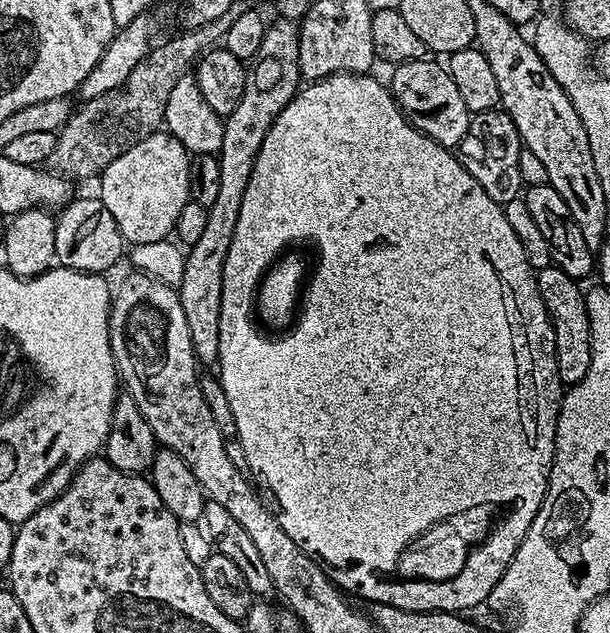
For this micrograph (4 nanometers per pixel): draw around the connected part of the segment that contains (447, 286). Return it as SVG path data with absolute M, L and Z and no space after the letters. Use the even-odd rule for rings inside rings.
M335 73L320 81L305 84L274 119L270 131L266 131L266 139L262 139L262 151L258 151L254 171L250 171L250 183L246 183L242 211L238 211L238 227L234 227L234 239L230 243L226 267L222 271L218 376L222 391L226 391L226 403L230 403L230 412L234 415L242 451L246 451L247 472L272 492L277 505L275 515L282 531L286 531L286 535L298 543L305 555L320 562L320 568L336 584L337 589L353 598L361 597L367 603L386 603L401 611L415 613L467 614L467 609L483 606L490 591L498 587L498 579L506 575L506 567L510 567L514 555L518 555L518 547L522 547L522 539L526 539L526 531L530 531L530 523L534 523L534 515L538 515L542 507L542 499L548 490L548 473L552 470L552 456L556 453L556 421L552 418L552 409L548 409L548 401L540 401L540 397L536 397L536 389L532 389L532 377L528 377L528 373L532 373L532 365L552 365L556 362L552 320L535 286L534 313L540 317L538 325L542 327L518 329L520 325L516 317L514 291L492 261L514 261L520 265L520 279L528 279L534 272L526 259L526 251L522 251L522 243L518 243L518 235L514 235L514 227L510 227L510 222L506 220L504 206L486 195L482 183L478 183L478 179L466 171L453 150L439 145L408 122L403 109L392 97L391 88L385 82L383 85L376 75ZM300 244L316 248L316 270L313 268L307 278L294 324L279 335L269 335L258 328L257 314L254 312L261 278L280 254L289 247L300 247L296 246ZM514 393L520 393L520 401L526 401L520 405L524 407L522 415L540 417L541 427L536 429L536 459L524 459L524 443L520 437L520 425L516 421L516 409L510 407L514 403ZM503 501L520 501L520 505L509 511L508 521L498 522L492 534L481 545L479 542L473 548L458 575L445 581L410 581L384 574L391 569L393 572L399 566L400 556L405 549L431 530L432 526L455 518L460 515L456 513L464 513L467 509L476 509L479 505L500 505Z

